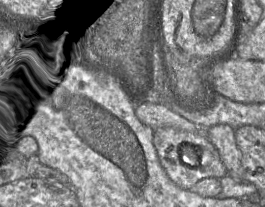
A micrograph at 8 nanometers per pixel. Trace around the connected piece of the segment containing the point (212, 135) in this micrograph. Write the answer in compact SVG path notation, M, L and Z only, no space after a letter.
M227 124L214 125L204 130L207 138L216 147L228 174L238 182L244 181L241 152L235 138L235 129Z

